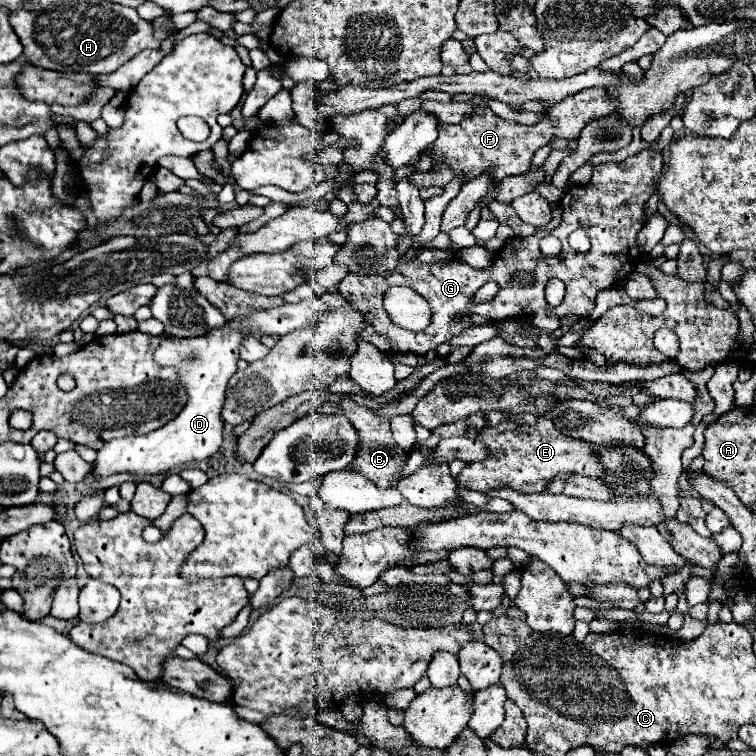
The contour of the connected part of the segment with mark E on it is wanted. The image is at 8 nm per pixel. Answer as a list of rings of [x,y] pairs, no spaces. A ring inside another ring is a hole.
[[[540,416],[536,424],[526,426],[526,424],[504,424],[496,428],[486,430],[486,440],[492,442],[488,444],[488,458],[482,462],[468,464],[462,474],[458,476],[458,484],[488,494],[490,490],[498,486],[508,486],[508,488],[518,488],[520,492],[546,492],[550,482],[556,476],[562,474],[582,474],[588,478],[602,478],[604,476],[604,466],[596,454],[596,448],[590,446],[584,440],[574,440],[570,436],[562,436],[552,424],[550,418]]]

